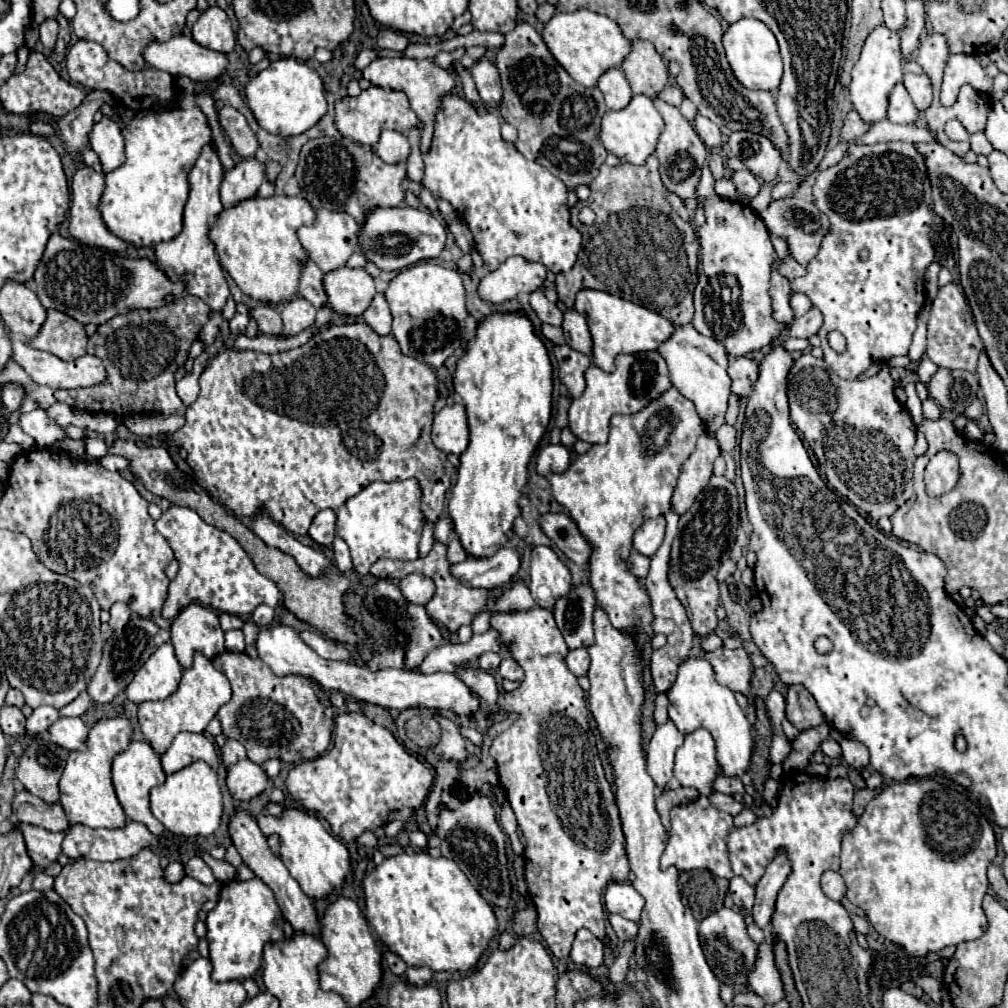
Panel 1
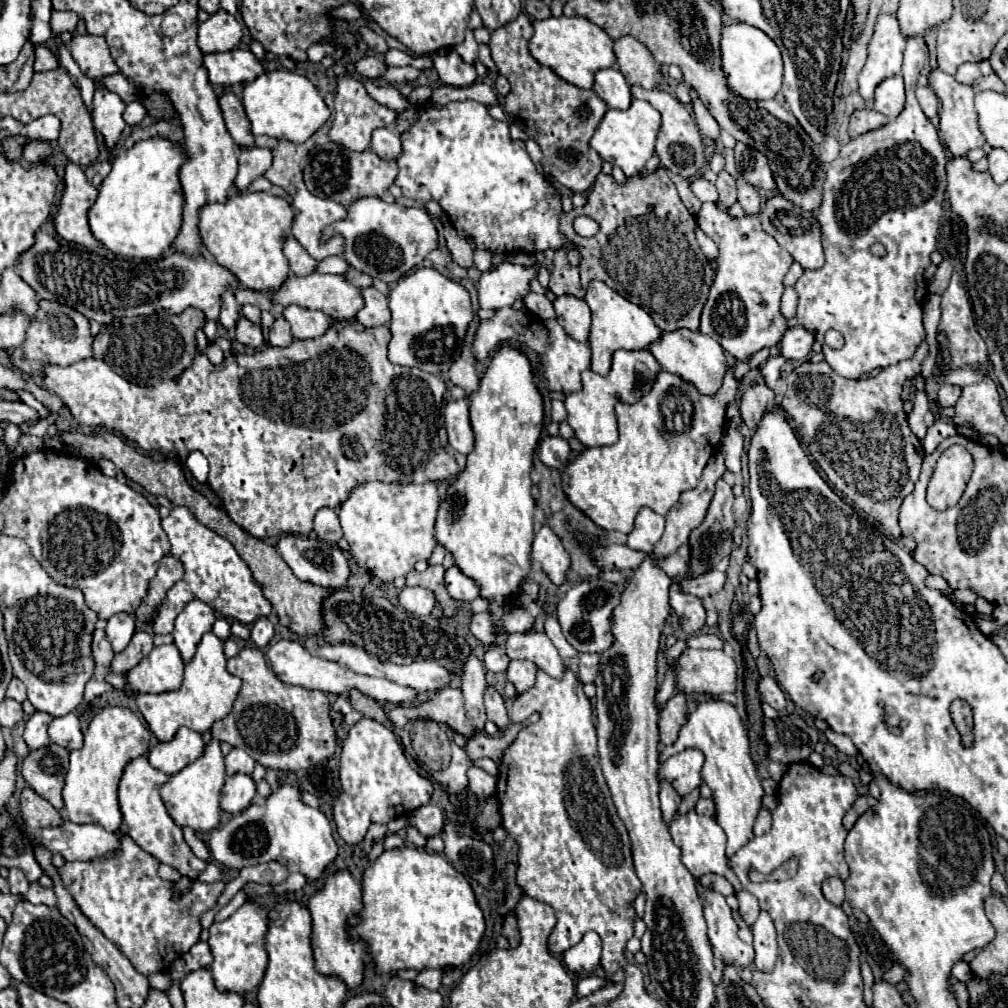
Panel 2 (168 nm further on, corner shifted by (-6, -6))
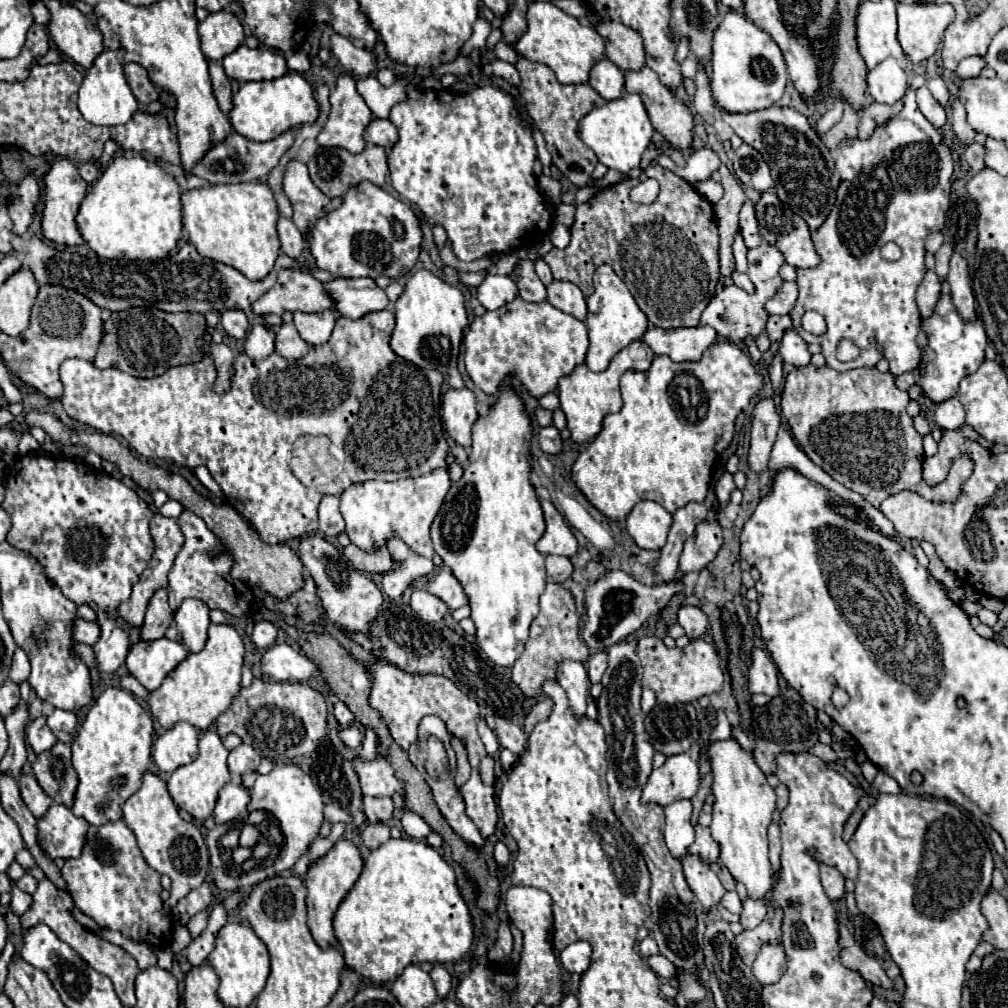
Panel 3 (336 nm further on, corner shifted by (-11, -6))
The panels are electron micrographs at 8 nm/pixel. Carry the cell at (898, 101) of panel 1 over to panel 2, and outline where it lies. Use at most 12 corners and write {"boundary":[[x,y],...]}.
{"boundary":[[900,75],[878,85],[874,111],[896,119],[906,103]]}

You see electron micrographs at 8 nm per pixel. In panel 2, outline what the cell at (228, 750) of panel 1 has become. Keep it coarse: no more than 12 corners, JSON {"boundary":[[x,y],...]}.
{"boundary":[[244,749],[224,757],[226,775],[250,775],[256,761]]}

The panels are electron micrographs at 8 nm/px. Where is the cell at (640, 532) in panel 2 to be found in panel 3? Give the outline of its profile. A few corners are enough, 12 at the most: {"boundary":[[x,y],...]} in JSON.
{"boundary":[[641,501],[627,515],[627,533],[641,549],[661,549],[671,513]]}

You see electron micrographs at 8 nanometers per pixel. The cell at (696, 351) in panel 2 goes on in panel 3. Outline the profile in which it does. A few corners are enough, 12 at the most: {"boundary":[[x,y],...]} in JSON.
{"boundary":[[649,327],[655,355],[697,361],[717,339],[713,327]]}

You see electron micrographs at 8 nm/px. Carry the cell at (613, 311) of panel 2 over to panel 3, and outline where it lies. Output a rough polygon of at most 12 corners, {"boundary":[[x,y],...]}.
{"boundary":[[609,265],[587,297],[585,365],[605,371],[649,327]]}

